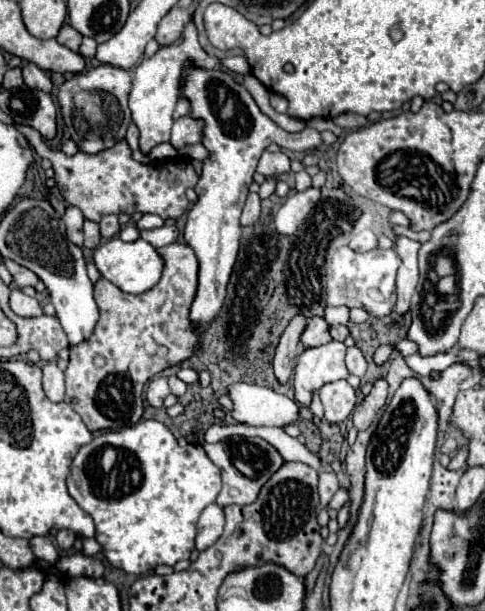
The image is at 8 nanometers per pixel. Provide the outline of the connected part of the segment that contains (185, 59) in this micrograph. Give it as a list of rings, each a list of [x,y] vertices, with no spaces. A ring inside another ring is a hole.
[[[193,21],[185,27],[183,41],[161,47],[153,57],[143,57],[143,61],[133,71],[133,89],[129,95],[129,109],[133,113],[135,125],[141,131],[139,143],[141,143],[143,153],[147,153],[151,147],[155,147],[163,141],[169,141],[169,133],[171,133],[171,125],[173,125],[173,111],[181,97],[181,71],[183,71],[185,63],[191,63],[193,67],[199,67],[199,69],[215,69],[219,65],[217,57],[209,57],[201,49]]]

